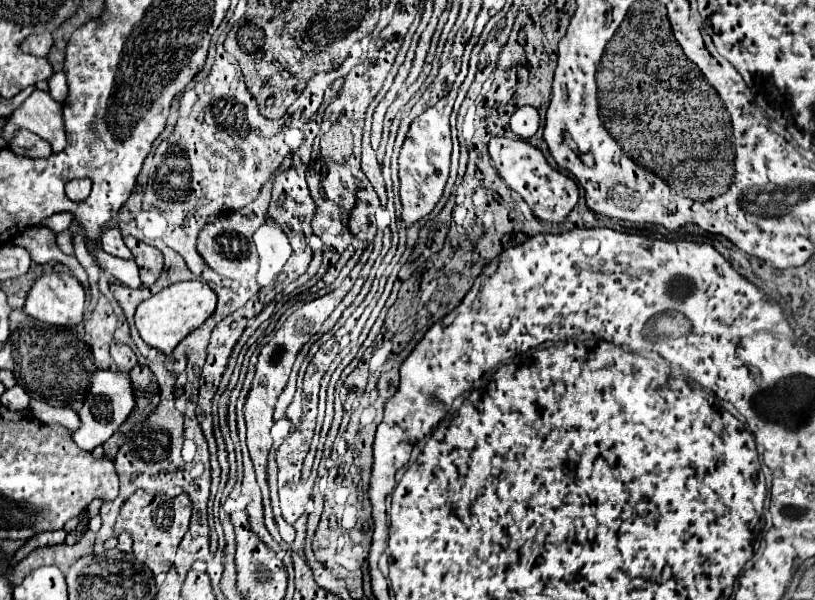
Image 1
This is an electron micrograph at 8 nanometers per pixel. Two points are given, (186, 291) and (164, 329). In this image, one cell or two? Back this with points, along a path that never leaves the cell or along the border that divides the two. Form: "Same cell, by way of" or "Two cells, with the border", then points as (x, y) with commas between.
Same cell, by way of (169, 309)

